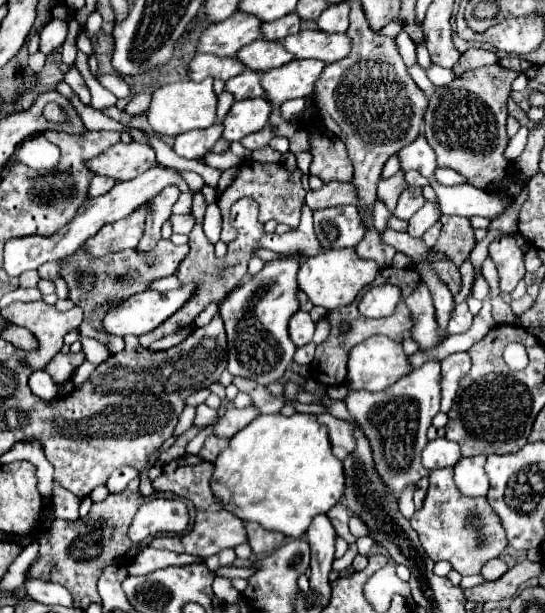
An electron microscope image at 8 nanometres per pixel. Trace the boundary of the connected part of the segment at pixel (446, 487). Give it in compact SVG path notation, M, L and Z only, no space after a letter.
M451 467L431 471L427 496L423 500L423 506L415 510L411 526L417 530L419 540L431 560L447 560L461 576L471 576L479 574L487 560L501 556L507 546L507 538L487 498L463 496L455 486L453 474Z

